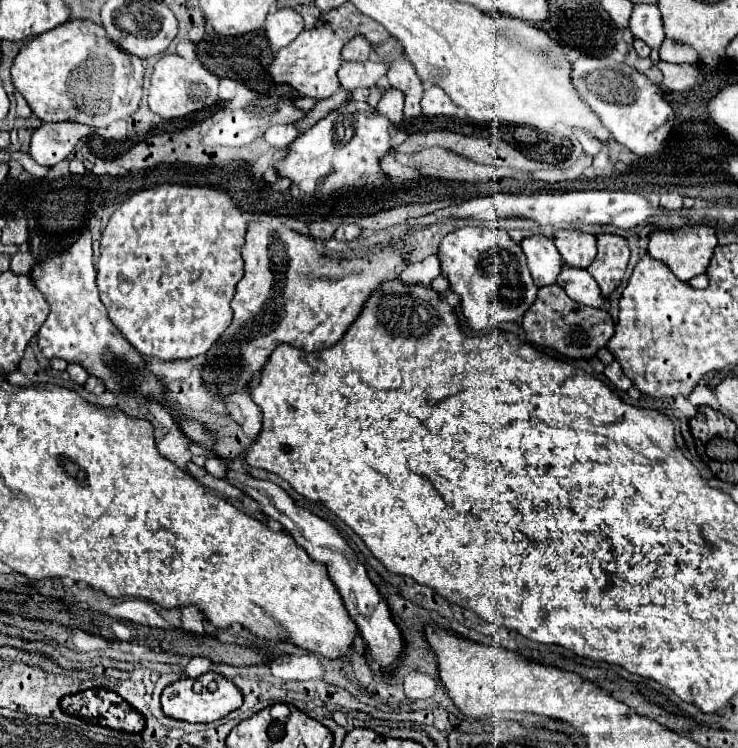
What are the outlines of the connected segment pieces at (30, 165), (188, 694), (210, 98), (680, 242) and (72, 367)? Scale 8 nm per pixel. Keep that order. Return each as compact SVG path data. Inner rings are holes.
M19 151L15 152L15 154L17 154L17 158L15 158L15 160L19 161L23 168L31 175L37 178L43 178L49 174L51 168L39 166L29 154Z
M211 672L209 680L205 680L203 690L199 694L193 692L193 682L195 680L191 680L191 678L181 678L163 690L161 710L165 716L183 720L183 722L215 722L215 720L227 716L229 712L237 710L243 704L243 694L239 692L239 688L233 682L229 682L227 678L223 678L221 674ZM213 682L215 682L215 690L213 690Z
M167 54L163 56L151 74L151 84L149 84L149 110L159 114L165 120L181 118L185 114L197 112L201 108L207 108L217 102L217 88L219 88L219 78L217 80L201 80L203 76L213 76L209 70L203 68L199 60L189 62L177 54Z
M687 226L681 230L663 230L655 232L649 238L647 252L651 258L663 262L681 282L691 280L697 274L703 274L707 270L707 264L713 256L713 248L717 246L717 234L709 226Z
M69 364L67 366L67 374L69 374L71 382L75 382L75 386L85 386L87 372L82 366L77 366L77 364Z

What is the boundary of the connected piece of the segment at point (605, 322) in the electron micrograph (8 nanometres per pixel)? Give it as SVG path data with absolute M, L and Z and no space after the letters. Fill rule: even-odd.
M551 284L551 286L539 288L535 304L527 310L527 316L523 316L523 330L527 340L535 346L551 348L565 358L589 360L589 358L595 358L597 350L607 346L609 338L615 332L615 324L607 310L587 308L571 300L559 284Z

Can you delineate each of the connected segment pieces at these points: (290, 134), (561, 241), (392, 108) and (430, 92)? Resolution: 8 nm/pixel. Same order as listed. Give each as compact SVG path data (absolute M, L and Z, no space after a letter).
M287 124L287 126L271 126L271 128L265 132L265 140L267 140L273 148L287 148L299 134L301 134L299 128L293 126L293 124Z
M557 230L553 242L563 258L563 264L571 268L589 268L597 256L597 238L591 234L581 234L577 230Z
M389 87L384 90L379 104L377 104L377 110L379 114L383 114L385 118L391 120L391 124L399 126L401 120L403 120L403 107L404 107L405 95L399 89Z
M429 86L423 92L421 108L425 116L455 116L457 112L457 106L451 102L451 98L435 86Z

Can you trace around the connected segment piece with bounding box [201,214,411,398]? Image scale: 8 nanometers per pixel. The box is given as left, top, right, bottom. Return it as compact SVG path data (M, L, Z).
M263 216L261 220L257 222L251 222L249 228L247 228L247 242L243 246L243 260L245 260L245 276L243 280L237 284L237 292L231 300L231 308L235 312L233 316L233 322L231 326L223 332L223 336L207 350L205 354L205 360L203 360L203 366L201 366L201 378L203 378L203 384L209 386L209 388L215 388L215 392L221 396L221 398L229 398L233 396L237 390L243 390L243 388L253 388L257 382L257 378L261 376L261 370L267 362L267 358L273 354L273 350L279 346L279 344L289 344L293 348L299 348L299 350L305 350L305 352L319 352L323 348L331 348L335 342L339 342L343 338L343 334L347 332L347 328L355 322L355 318L361 314L365 302L369 300L369 296L375 292L375 288L381 288L383 282L387 280L395 280L397 274L399 274L399 268L405 264L407 256L409 256L411 248L387 248L383 250L381 254L373 254L371 258L357 258L357 260L341 260L341 258L335 258L335 256L327 256L327 254L321 254L321 250L317 248L317 244L309 238L309 236L303 236L301 232L293 230L285 220L283 216Z

